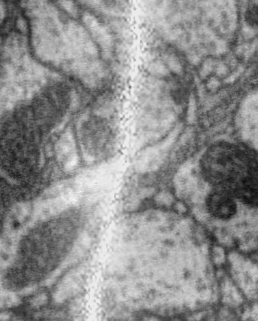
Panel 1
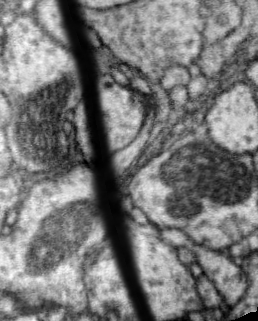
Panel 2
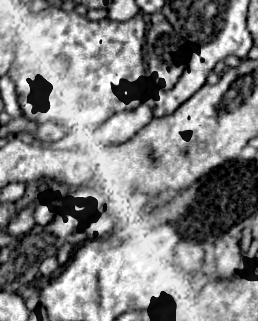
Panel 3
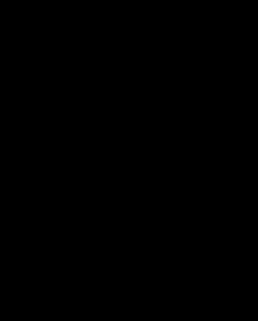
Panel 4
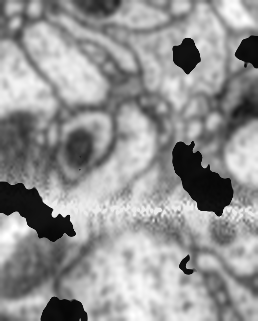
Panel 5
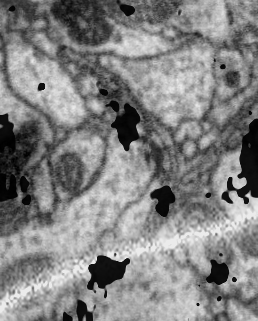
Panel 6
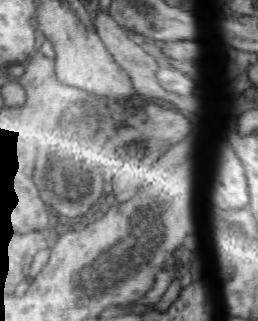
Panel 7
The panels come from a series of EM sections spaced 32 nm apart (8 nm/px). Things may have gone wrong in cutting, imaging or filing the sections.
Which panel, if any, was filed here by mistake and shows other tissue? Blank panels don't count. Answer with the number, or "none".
3

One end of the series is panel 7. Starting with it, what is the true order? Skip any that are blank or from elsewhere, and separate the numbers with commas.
7, 1, 6, 2, 5

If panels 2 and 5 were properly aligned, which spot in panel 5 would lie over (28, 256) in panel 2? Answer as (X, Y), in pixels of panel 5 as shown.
(4, 277)

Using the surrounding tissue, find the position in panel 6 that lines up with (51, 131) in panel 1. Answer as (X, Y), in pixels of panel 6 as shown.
(26, 165)

